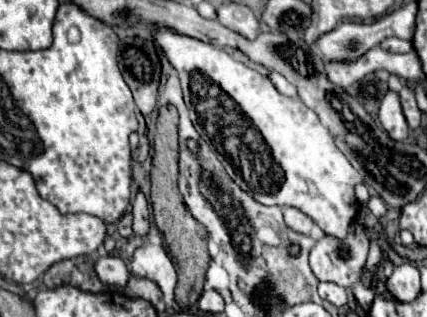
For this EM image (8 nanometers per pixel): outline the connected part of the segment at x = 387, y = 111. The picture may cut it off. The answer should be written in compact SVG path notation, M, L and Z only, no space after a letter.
M389 90L385 94L381 108L379 108L379 122L387 130L387 134L391 134L391 138L395 138L395 140L405 140L409 136L409 126L405 120L405 114L401 110L397 92Z

